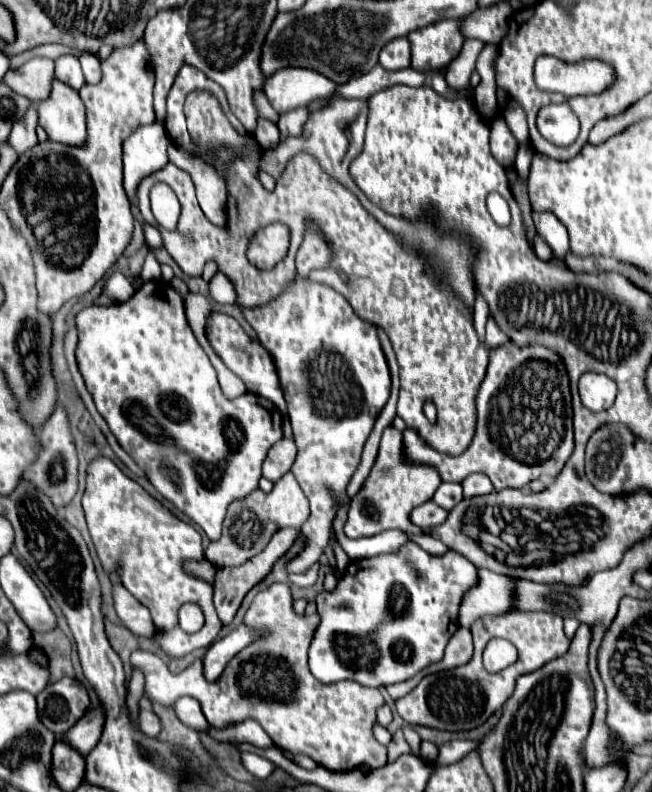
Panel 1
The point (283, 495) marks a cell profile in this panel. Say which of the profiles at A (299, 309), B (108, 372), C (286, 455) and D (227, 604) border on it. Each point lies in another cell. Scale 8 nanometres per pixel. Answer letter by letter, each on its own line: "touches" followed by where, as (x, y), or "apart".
A: touches (303, 495)
B: touches (226, 511)
C: touches (282, 476)
D: touches (261, 550)

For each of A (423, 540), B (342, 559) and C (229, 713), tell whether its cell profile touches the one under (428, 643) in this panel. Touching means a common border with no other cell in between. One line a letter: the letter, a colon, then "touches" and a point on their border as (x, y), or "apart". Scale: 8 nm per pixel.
A: touches (427, 551)
B: touches (346, 566)
C: touches (339, 680)

